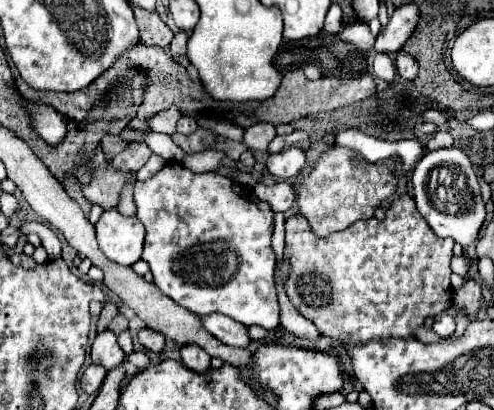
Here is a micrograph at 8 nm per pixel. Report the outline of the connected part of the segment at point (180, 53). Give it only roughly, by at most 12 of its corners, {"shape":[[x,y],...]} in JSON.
{"shape":[[177,32],[171,42],[175,62],[185,68],[191,64],[187,58],[185,32]]}

